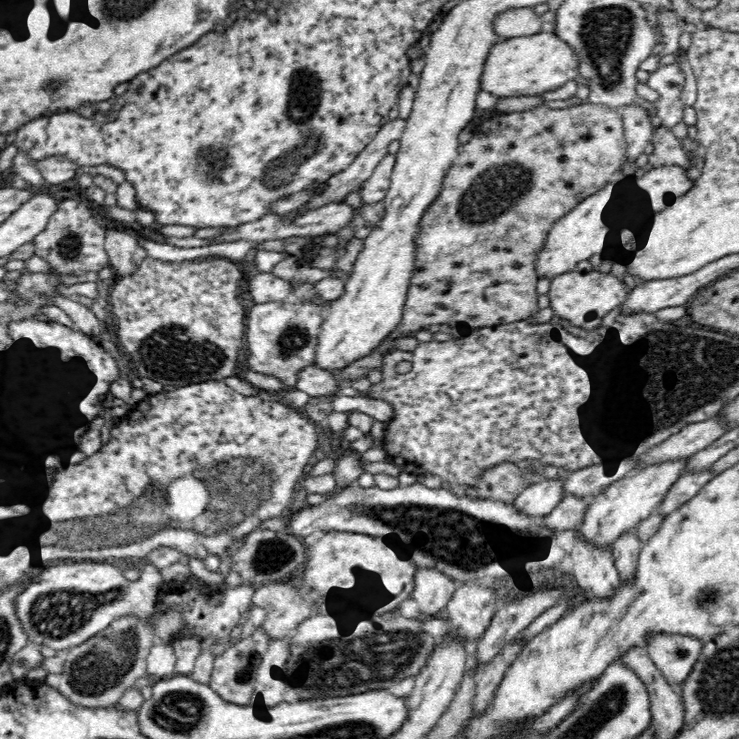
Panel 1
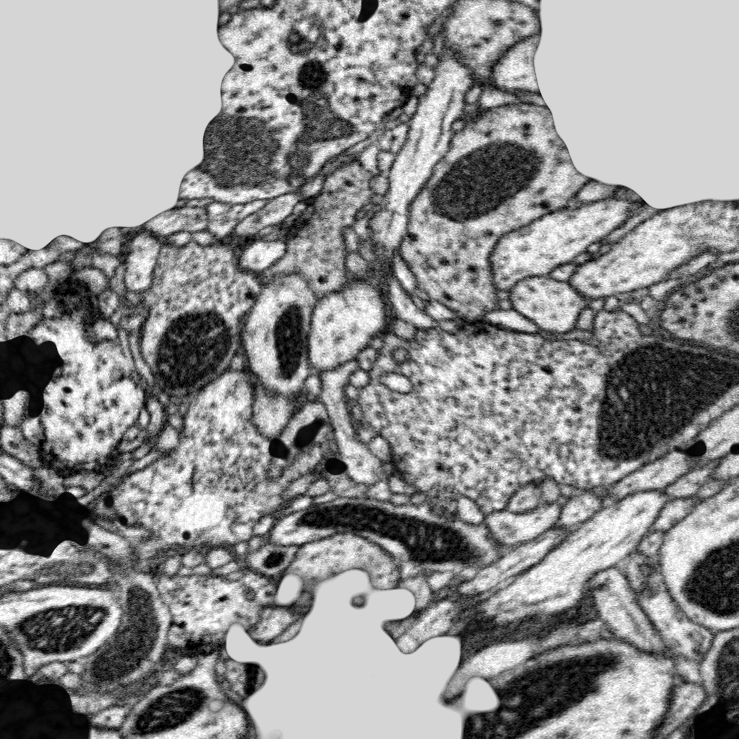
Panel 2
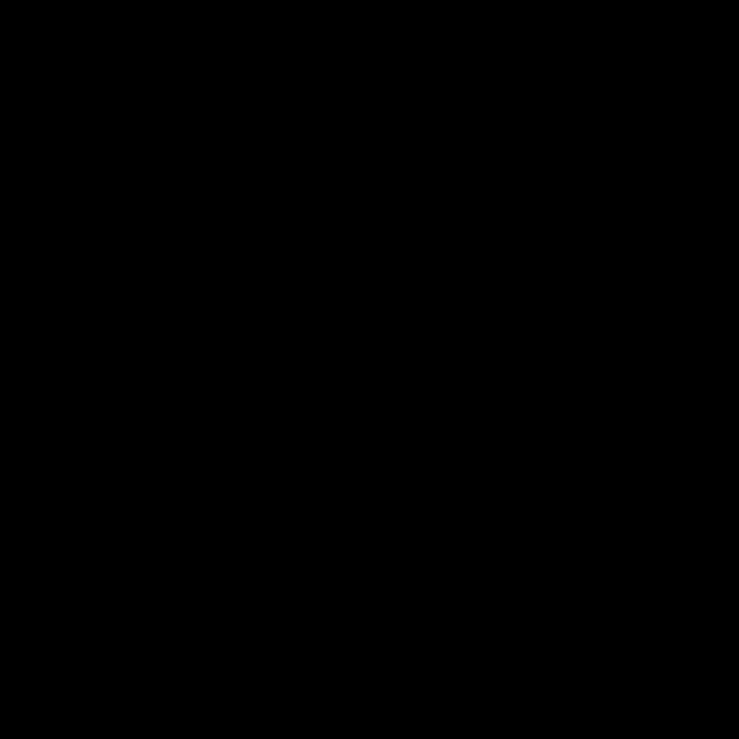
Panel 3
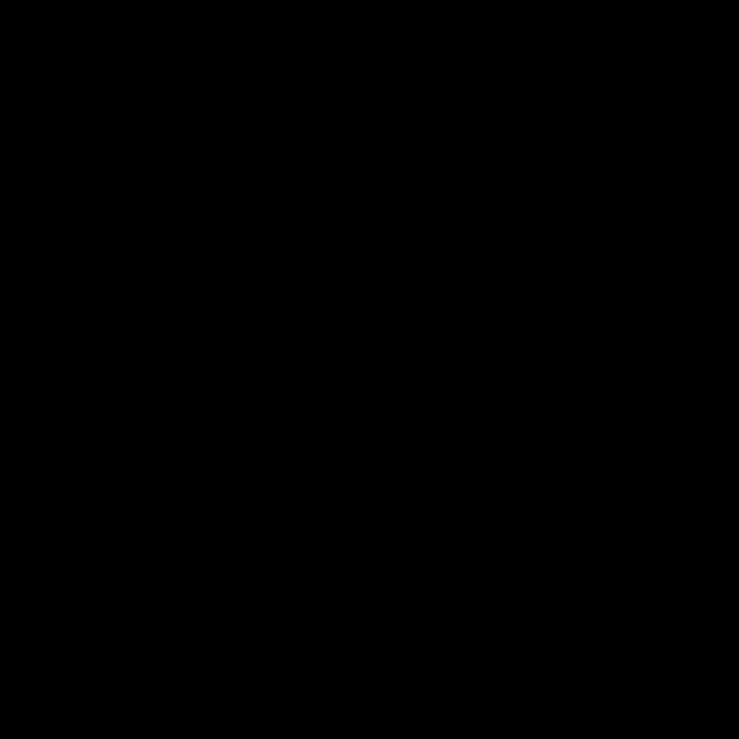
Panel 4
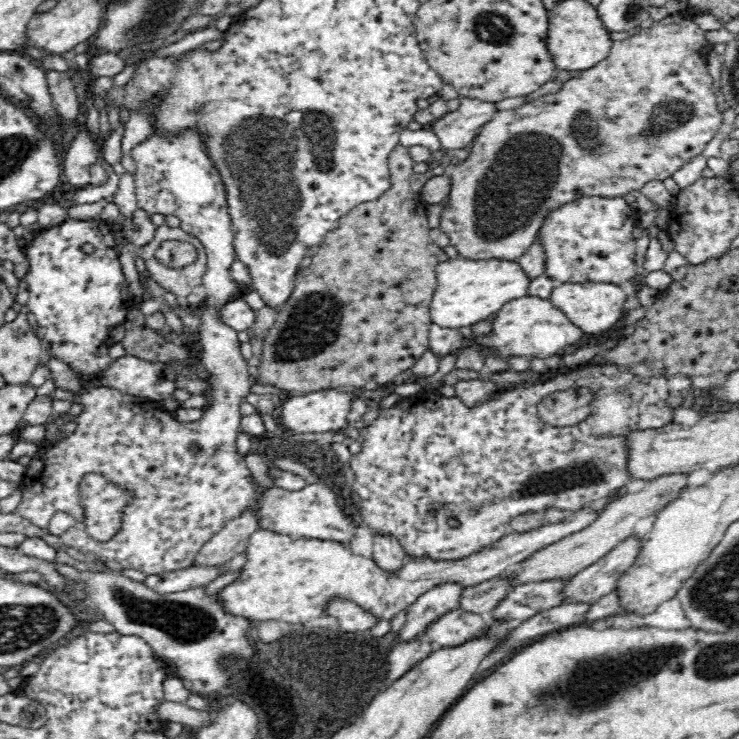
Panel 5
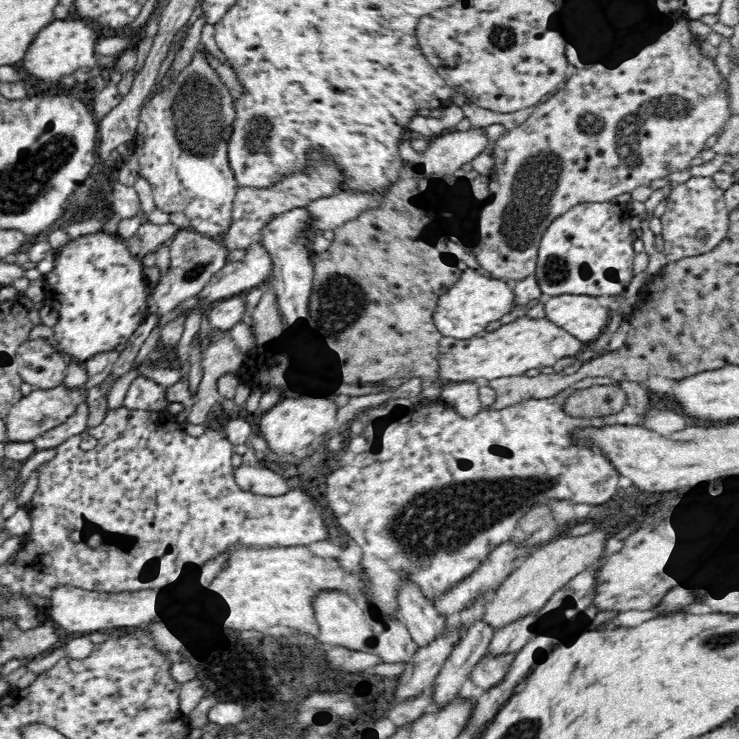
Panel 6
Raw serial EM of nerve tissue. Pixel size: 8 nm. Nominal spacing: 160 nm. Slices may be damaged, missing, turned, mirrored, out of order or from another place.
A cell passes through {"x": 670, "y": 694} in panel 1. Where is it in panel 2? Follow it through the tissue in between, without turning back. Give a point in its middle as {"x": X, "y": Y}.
{"x": 617, "y": 602}

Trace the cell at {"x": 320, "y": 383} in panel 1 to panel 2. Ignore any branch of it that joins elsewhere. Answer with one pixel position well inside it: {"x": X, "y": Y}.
{"x": 362, "y": 465}

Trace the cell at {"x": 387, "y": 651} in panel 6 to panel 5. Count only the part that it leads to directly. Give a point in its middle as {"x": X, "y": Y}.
{"x": 289, "y": 579}

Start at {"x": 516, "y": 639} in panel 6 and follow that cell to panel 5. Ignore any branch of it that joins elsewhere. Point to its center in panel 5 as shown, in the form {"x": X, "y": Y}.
{"x": 523, "y": 603}

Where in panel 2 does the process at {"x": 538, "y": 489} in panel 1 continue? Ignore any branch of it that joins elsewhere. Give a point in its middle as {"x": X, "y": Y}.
{"x": 513, "y": 530}

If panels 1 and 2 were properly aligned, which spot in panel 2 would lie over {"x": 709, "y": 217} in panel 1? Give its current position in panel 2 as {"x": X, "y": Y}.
{"x": 690, "y": 225}

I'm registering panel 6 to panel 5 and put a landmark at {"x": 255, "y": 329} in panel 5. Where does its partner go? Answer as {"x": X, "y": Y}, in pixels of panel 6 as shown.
{"x": 264, "y": 313}

